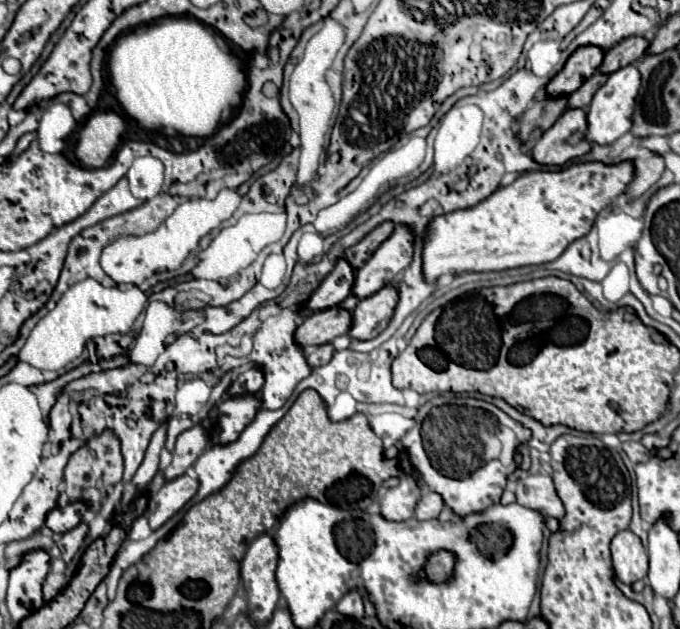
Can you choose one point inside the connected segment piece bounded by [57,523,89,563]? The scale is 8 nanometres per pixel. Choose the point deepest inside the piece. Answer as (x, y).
(69, 544)

